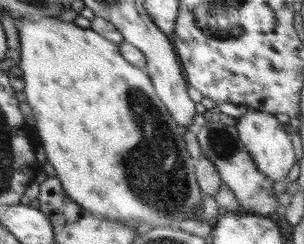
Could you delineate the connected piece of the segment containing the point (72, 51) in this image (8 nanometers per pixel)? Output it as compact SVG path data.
M22 16L18 18L18 30L21 44L18 66L23 72L21 75L24 78L23 91L26 94L30 108L32 108L32 114L36 120L35 126L42 144L44 144L47 162L56 170L55 177L61 182L64 192L90 214L97 214L108 220L124 221L136 225L152 224L154 227L178 228L179 222L182 222L182 220L197 216L203 200L195 177L195 168L199 159L193 159L188 153L184 142L184 128L179 127L179 124L168 112L166 105L160 100L145 69L138 68L122 58L119 45L107 40L94 30L79 28L74 21L66 23L56 19L56 17L35 18L34 16Z

